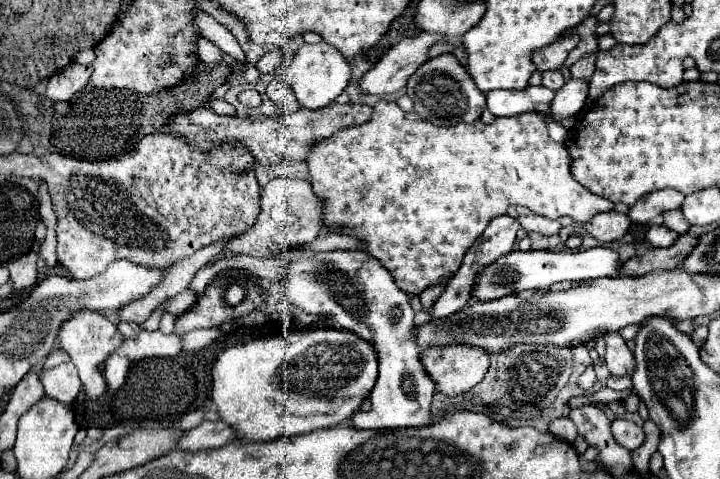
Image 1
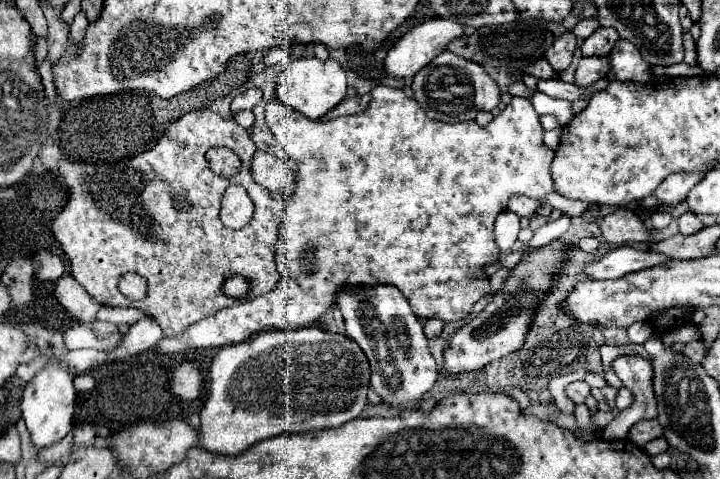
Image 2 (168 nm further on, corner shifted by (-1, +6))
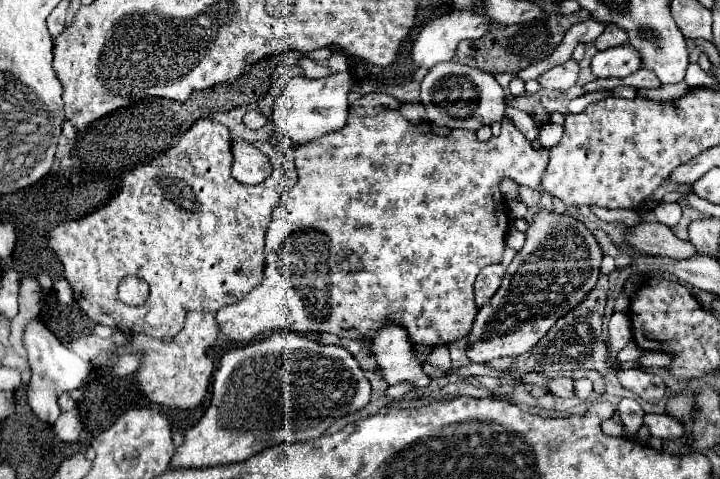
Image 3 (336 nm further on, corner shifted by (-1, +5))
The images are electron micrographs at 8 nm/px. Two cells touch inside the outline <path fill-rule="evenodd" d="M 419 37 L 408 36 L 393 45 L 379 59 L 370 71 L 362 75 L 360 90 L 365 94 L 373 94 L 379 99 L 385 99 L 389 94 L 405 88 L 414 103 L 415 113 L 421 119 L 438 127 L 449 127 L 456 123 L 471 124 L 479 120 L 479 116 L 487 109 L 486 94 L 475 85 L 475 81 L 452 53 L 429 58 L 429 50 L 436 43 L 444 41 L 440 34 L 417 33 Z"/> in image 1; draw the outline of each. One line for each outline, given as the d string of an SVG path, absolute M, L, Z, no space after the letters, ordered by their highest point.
M417 33L419 37L408 36L406 39L393 45L391 49L379 59L370 71L362 75L360 79L360 90L365 94L373 94L379 99L385 99L389 94L395 93L407 86L407 80L417 71L421 65L424 65L429 58L429 50L436 43L444 41L445 37L440 34Z
M452 53L431 58L411 75L404 87L414 103L415 113L421 119L438 127L449 127L456 123L471 124L487 109L486 94L475 85L475 81Z

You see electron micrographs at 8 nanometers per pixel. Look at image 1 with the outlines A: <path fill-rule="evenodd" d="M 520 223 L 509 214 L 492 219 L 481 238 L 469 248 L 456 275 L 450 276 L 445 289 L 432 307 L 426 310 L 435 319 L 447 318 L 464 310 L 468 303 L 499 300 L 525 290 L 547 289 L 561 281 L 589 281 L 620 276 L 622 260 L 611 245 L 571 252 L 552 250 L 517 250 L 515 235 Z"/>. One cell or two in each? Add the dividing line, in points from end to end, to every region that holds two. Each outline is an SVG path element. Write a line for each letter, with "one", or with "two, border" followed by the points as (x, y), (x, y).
A: two, border (516, 249), (491, 262), (479, 274), (475, 279), (474, 291), (471, 294), (472, 299)

